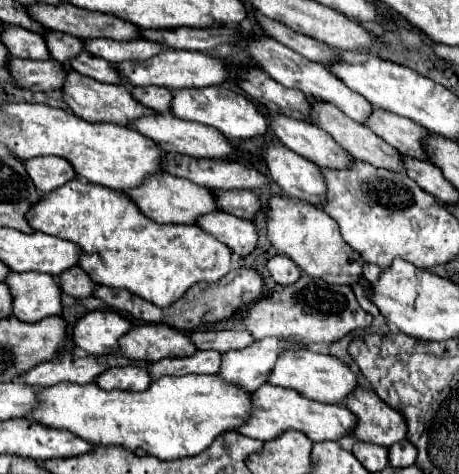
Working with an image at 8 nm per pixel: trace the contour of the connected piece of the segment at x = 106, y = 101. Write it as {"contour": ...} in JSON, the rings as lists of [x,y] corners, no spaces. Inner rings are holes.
{"contour":[[[75,70],[67,72],[67,78],[61,86],[61,94],[63,94],[63,102],[71,108],[71,112],[87,122],[113,122],[113,124],[125,126],[143,114],[151,114],[151,110],[147,110],[139,102],[135,102],[135,98],[131,96],[131,92],[125,86],[105,84],[105,82],[87,78]]]}

